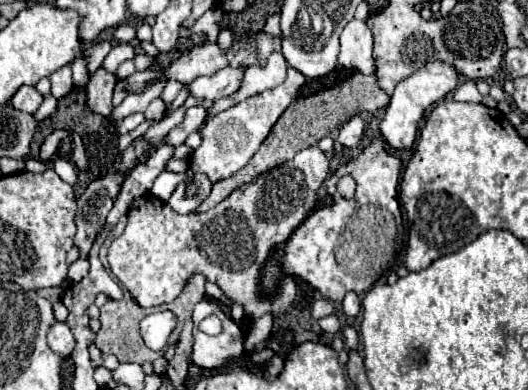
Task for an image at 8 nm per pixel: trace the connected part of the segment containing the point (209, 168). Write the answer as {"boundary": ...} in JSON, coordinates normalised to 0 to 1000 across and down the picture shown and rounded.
{"boundary":[[[547,174],[544,179],[544,200],[536,215],[513,226],[513,231],[502,231],[498,241],[487,241],[479,251],[468,251],[445,272],[438,272],[434,282],[426,287],[415,287],[411,297],[403,297],[388,328],[381,333],[381,374],[362,395],[358,405],[358,431],[347,441],[347,446],[331,446],[331,441],[305,441],[286,482],[286,497],[305,508],[305,513],[320,513],[328,487],[335,482],[335,472],[350,467],[354,456],[362,456],[366,446],[381,441],[388,446],[403,472],[422,462],[422,456],[434,456],[441,446],[449,446],[460,426],[468,426],[468,415],[479,405],[479,395],[491,385],[491,374],[502,364],[502,354],[509,349],[513,328],[521,323],[521,313],[528,308],[528,297],[544,282],[544,272],[563,251],[563,236],[566,226],[578,215],[578,195],[566,190],[559,174]]]}

